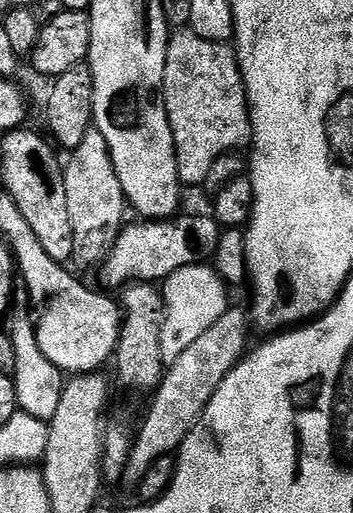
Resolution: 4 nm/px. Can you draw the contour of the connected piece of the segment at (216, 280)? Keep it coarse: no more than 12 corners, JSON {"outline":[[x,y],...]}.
{"outline":[[208,264],[163,283],[165,362],[179,359],[230,308]]}

